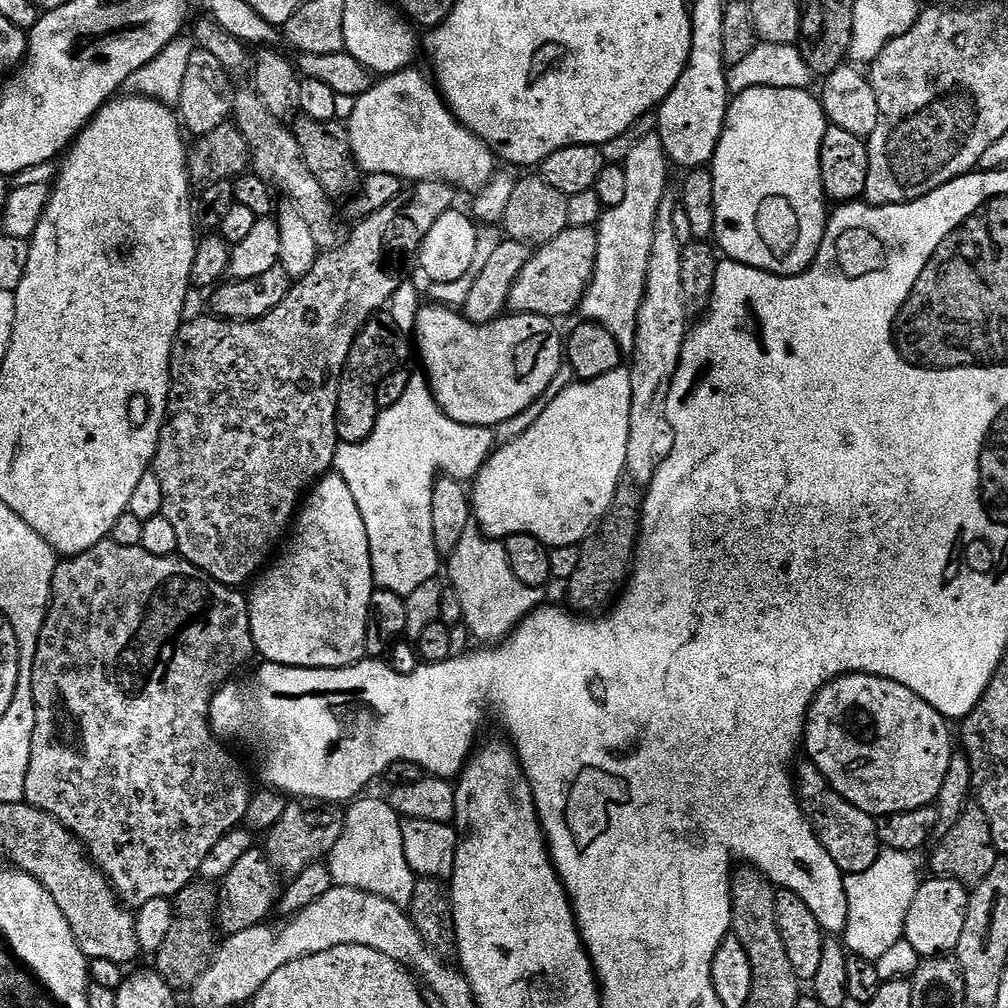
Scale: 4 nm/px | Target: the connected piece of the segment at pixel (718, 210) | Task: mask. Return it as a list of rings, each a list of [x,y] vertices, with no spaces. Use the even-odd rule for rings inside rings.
[[[752,88],[736,94],[728,105],[728,116],[725,118],[721,140],[717,144],[717,150],[710,163],[710,171],[714,178],[715,247],[727,259],[737,260],[738,263],[746,266],[754,266],[758,270],[770,272],[774,276],[797,276],[799,272],[806,271],[816,261],[830,215],[820,173],[820,147],[822,138],[830,125],[828,117],[824,114],[823,103],[817,97],[815,100],[810,93],[811,91],[805,89]]]

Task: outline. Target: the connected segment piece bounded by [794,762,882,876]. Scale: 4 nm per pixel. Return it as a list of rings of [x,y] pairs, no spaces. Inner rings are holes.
[[[811,762],[802,764],[794,772],[796,796],[800,799],[804,817],[810,822],[818,842],[822,842],[826,854],[834,858],[838,870],[844,876],[862,874],[862,870],[870,870],[870,866],[874,866],[882,851],[877,817],[846,802],[846,798],[842,798],[842,794],[838,794],[838,790],[830,786],[830,782],[820,773],[818,766]]]

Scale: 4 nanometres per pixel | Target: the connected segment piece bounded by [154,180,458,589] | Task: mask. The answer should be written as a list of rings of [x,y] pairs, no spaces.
[[[418,180],[409,183],[399,196],[396,196],[386,206],[382,206],[382,210],[367,213],[363,217],[364,221],[357,226],[356,233],[349,240],[347,237],[339,246],[325,251],[317,259],[310,274],[295,281],[291,290],[286,294],[286,298],[278,307],[270,310],[270,314],[257,320],[242,321],[221,320],[211,314],[203,314],[204,316],[198,317],[197,320],[185,319],[184,323],[180,325],[170,358],[168,372],[172,376],[172,389],[168,392],[168,415],[165,416],[164,428],[160,431],[154,471],[158,483],[162,485],[162,498],[164,499],[162,514],[174,526],[174,535],[178,537],[179,555],[190,561],[198,570],[205,572],[210,580],[216,580],[227,588],[234,589],[244,586],[240,584],[246,583],[245,585],[247,585],[273,559],[272,551],[276,547],[278,547],[277,549],[281,547],[282,541],[312,485],[321,476],[326,476],[333,471],[338,443],[336,438],[338,390],[356,336],[362,330],[364,323],[373,314],[381,311],[398,290],[398,286],[402,282],[400,263],[403,262],[404,255],[408,252],[408,244],[413,244],[413,246],[423,244],[426,234],[430,234],[430,230],[434,230],[434,222],[438,222],[438,218],[442,218],[442,214],[453,211],[455,204],[452,203],[455,202],[456,196],[458,197],[457,189],[446,183],[445,180]]]

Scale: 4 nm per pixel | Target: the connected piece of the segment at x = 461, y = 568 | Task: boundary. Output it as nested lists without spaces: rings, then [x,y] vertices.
[[[474,524],[466,528],[460,541],[458,541],[458,547],[454,550],[454,554],[447,559],[446,568],[447,564],[449,578],[447,581],[458,594],[460,605],[462,605],[463,625],[469,629],[470,635],[475,641],[480,640],[479,643],[499,643],[513,631],[524,617],[545,601],[543,600],[545,594],[543,589],[523,586],[522,582],[515,577],[506,560],[506,550],[503,543],[484,535]]]

